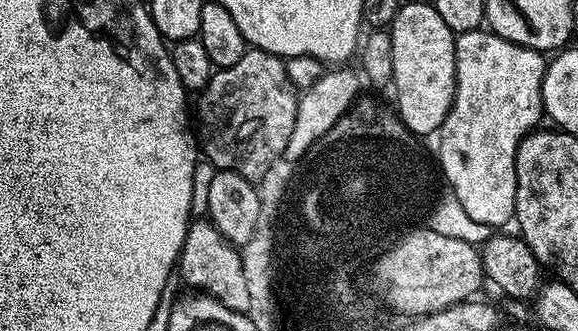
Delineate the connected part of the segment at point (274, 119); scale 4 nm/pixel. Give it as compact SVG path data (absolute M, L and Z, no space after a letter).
M246 49L235 65L214 70L204 91L200 92L197 111L195 107L196 122L197 119L201 122L199 139L204 150L205 147L209 150L209 159L214 163L212 166L223 171L237 171L250 181L257 181L260 175L268 176L272 163L284 156L291 129L295 129L298 98L299 92L291 77L287 77L285 60L280 55Z

